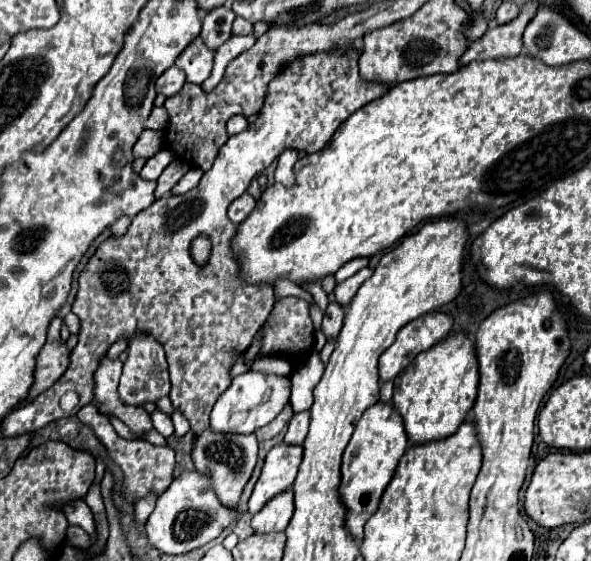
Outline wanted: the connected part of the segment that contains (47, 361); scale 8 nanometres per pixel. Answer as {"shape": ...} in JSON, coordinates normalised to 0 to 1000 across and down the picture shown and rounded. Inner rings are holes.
{"shape":[[[91,565],[81,586],[78,615],[71,619],[71,629],[64,633],[54,701],[37,722],[44,722],[47,715],[74,701],[81,690],[88,690],[105,672],[105,665],[115,658],[115,651],[118,651],[118,622],[102,604],[102,565]]]}

